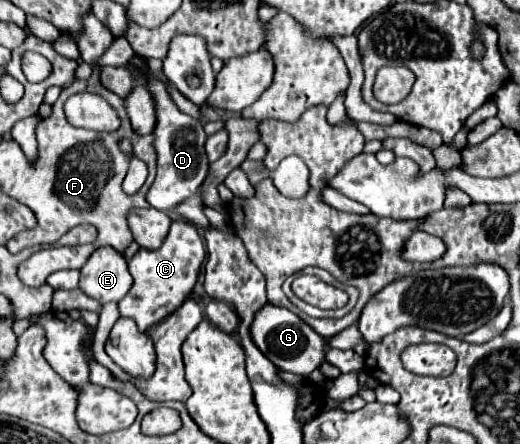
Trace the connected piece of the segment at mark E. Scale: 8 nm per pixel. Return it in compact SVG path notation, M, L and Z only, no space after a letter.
M114 249L94 251L80 271L80 289L102 305L122 301L130 285L132 275L128 273L126 259Z

